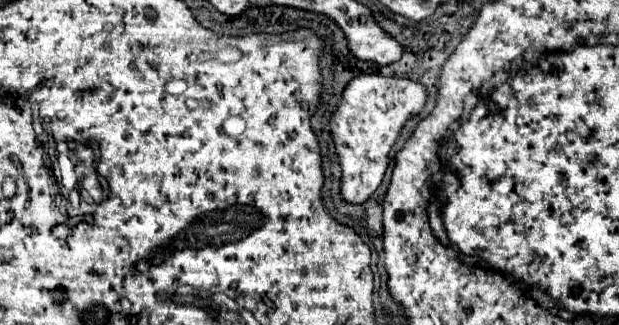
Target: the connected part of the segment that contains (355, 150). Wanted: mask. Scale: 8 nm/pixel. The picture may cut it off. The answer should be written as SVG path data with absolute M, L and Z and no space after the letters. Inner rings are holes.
M358 75L346 85L342 101L330 121L330 131L334 135L336 153L342 167L342 197L346 201L364 203L380 187L388 167L388 155L392 145L396 143L404 125L424 109L426 101L426 87L404 77ZM372 113L378 115L372 117Z

